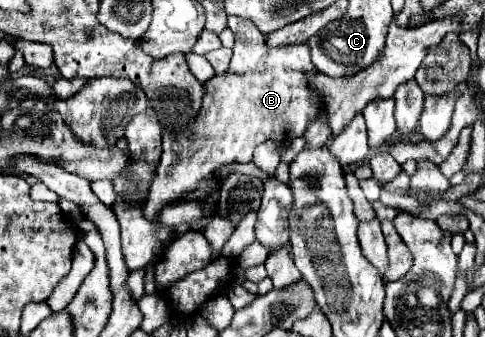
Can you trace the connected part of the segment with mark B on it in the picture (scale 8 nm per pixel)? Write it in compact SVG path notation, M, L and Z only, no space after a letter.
M228 16L228 28L236 34L232 62L226 74L216 74L208 82L204 82L206 98L202 98L202 106L194 122L188 124L188 130L192 136L178 138L178 134L166 132L162 138L162 158L158 162L158 178L150 186L150 194L144 206L144 216L148 220L154 220L162 206L180 202L186 192L194 190L196 184L202 178L210 176L218 166L228 162L250 162L252 152L258 144L266 140L288 142L296 136L302 136L306 132L310 118L314 118L322 106L322 98L318 98L318 94L310 90L310 82L308 82L308 74L318 72L314 70L314 64L310 62L310 46L288 44L288 46L278 46L270 50L266 34L260 34L254 22L246 18L238 18L238 16Z

